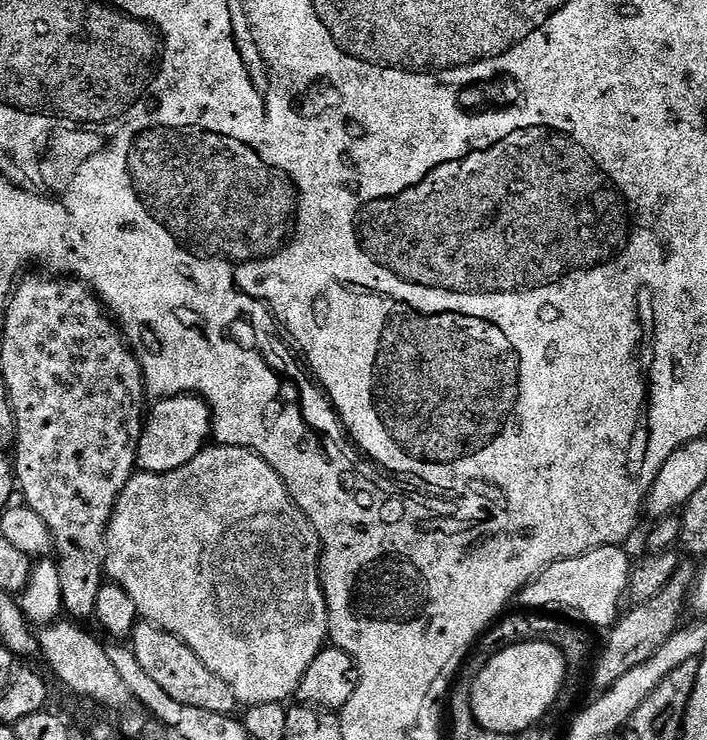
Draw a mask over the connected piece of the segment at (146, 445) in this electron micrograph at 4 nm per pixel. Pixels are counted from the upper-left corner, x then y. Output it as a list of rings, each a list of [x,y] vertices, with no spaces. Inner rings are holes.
[[[165,396],[147,409],[142,438],[138,442],[136,466],[142,472],[169,472],[186,466],[209,443],[212,410],[201,396]]]

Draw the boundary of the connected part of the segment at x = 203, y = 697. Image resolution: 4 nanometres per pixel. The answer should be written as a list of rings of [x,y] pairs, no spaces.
[[[140,622],[132,631],[130,647],[134,658],[138,658],[138,666],[142,666],[142,670],[146,670],[146,674],[150,674],[150,678],[154,678],[154,682],[158,682],[158,686],[170,694],[170,698],[178,698],[178,702],[186,702],[186,706],[198,706],[198,710],[214,710],[225,714],[237,711],[234,690],[230,690],[230,686],[226,686],[226,682],[211,672],[198,658],[198,654],[194,654],[194,650],[190,650],[190,646],[183,644],[174,634],[153,624]]]

